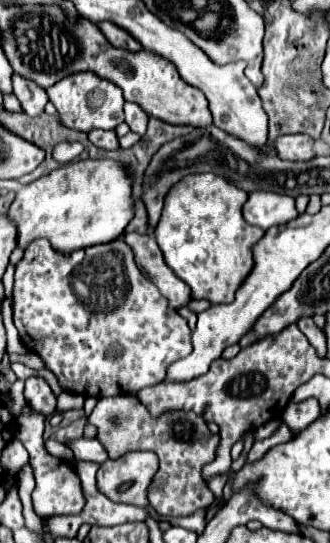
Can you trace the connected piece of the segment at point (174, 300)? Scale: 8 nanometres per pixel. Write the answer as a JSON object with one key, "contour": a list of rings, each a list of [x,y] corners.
{"contour":[[[123,234],[121,238],[123,238],[125,242],[129,242],[137,266],[139,266],[139,268],[147,274],[147,278],[159,288],[159,292],[169,300],[169,306],[175,308],[175,310],[181,308],[181,306],[187,306],[189,300],[191,300],[191,298],[189,298],[189,286],[185,286],[185,284],[165,266],[163,254],[161,254],[161,250],[159,250],[155,238],[153,238],[153,236],[147,236],[147,234]]]}

